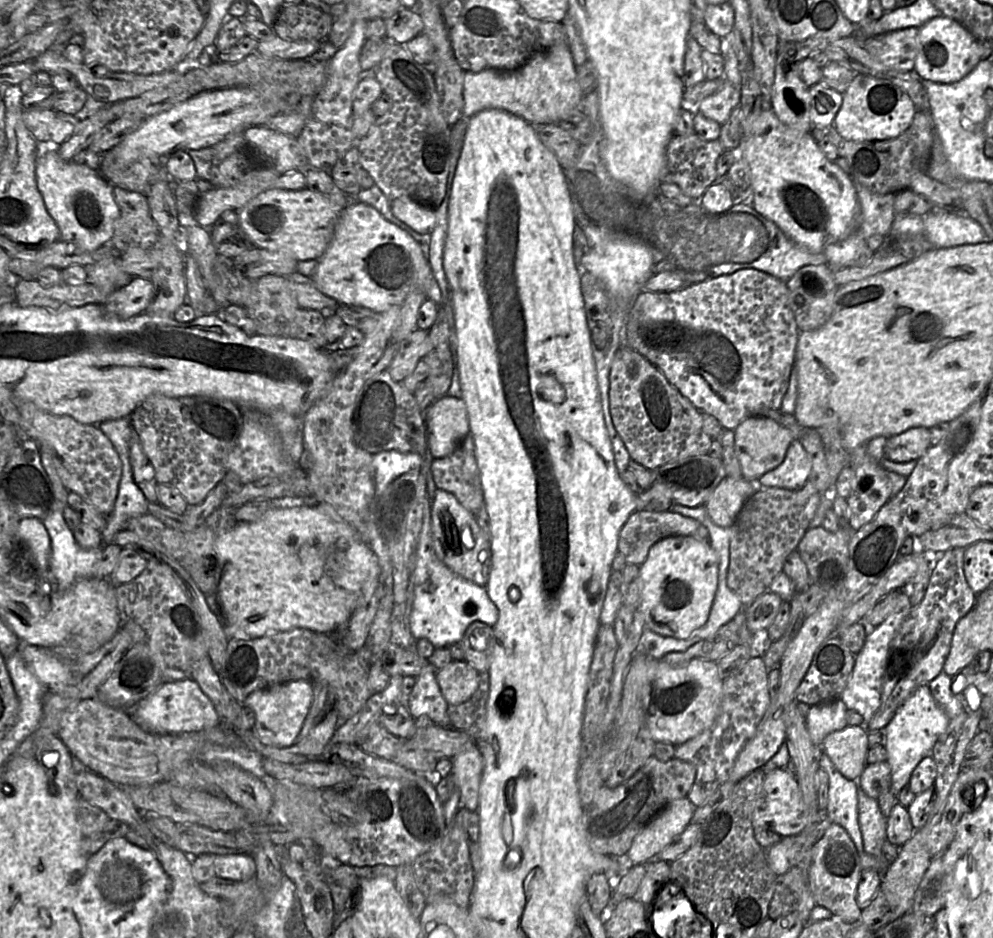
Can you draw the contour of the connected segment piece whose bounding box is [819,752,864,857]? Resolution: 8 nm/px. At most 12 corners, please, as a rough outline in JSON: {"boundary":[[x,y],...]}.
{"boundary":[[825,753],[826,817],[840,825],[864,855],[858,819],[859,779],[844,777]]}

